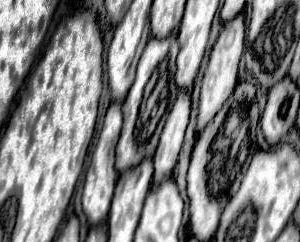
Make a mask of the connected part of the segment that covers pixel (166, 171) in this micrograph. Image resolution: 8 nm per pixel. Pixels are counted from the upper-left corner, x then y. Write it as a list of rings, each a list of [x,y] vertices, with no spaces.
[[[180,92],[170,110],[164,132],[160,136],[158,150],[154,154],[154,184],[160,184],[162,180],[172,176],[174,166],[178,162],[178,154],[182,150],[188,118],[190,118],[190,96],[184,96],[184,92]]]

